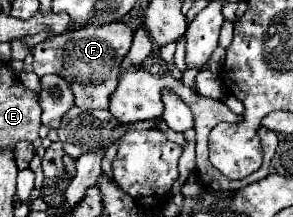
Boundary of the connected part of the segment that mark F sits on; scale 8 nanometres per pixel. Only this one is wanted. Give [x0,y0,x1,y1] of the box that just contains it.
[31,22,133,110]

